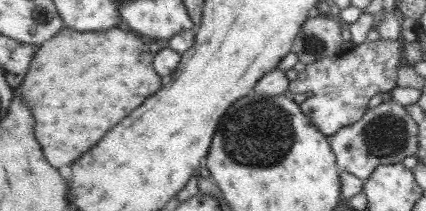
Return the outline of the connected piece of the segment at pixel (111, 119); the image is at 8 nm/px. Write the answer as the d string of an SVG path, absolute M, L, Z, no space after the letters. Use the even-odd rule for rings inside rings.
M63 27L52 39L46 40L44 43L38 46L32 62L30 62L29 70L27 71L26 79L22 81L22 85L19 85L18 92L22 93L22 99L26 103L26 107L30 109L30 113L34 115L34 137L38 139L40 147L42 147L42 153L46 157L46 161L60 169L64 165L70 165L72 161L76 161L78 157L82 157L92 145L96 145L100 141L102 135L106 135L106 131L110 127L114 127L116 123L120 123L126 115L130 115L130 111L134 111L148 95L156 93L162 86L162 81L160 75L156 75L154 67L152 67L152 53L146 49L146 45L140 41L140 39L134 39L134 37L139 37L139 35L134 35L135 32L132 32L130 29L125 27L112 28L106 31L76 31L75 29Z

